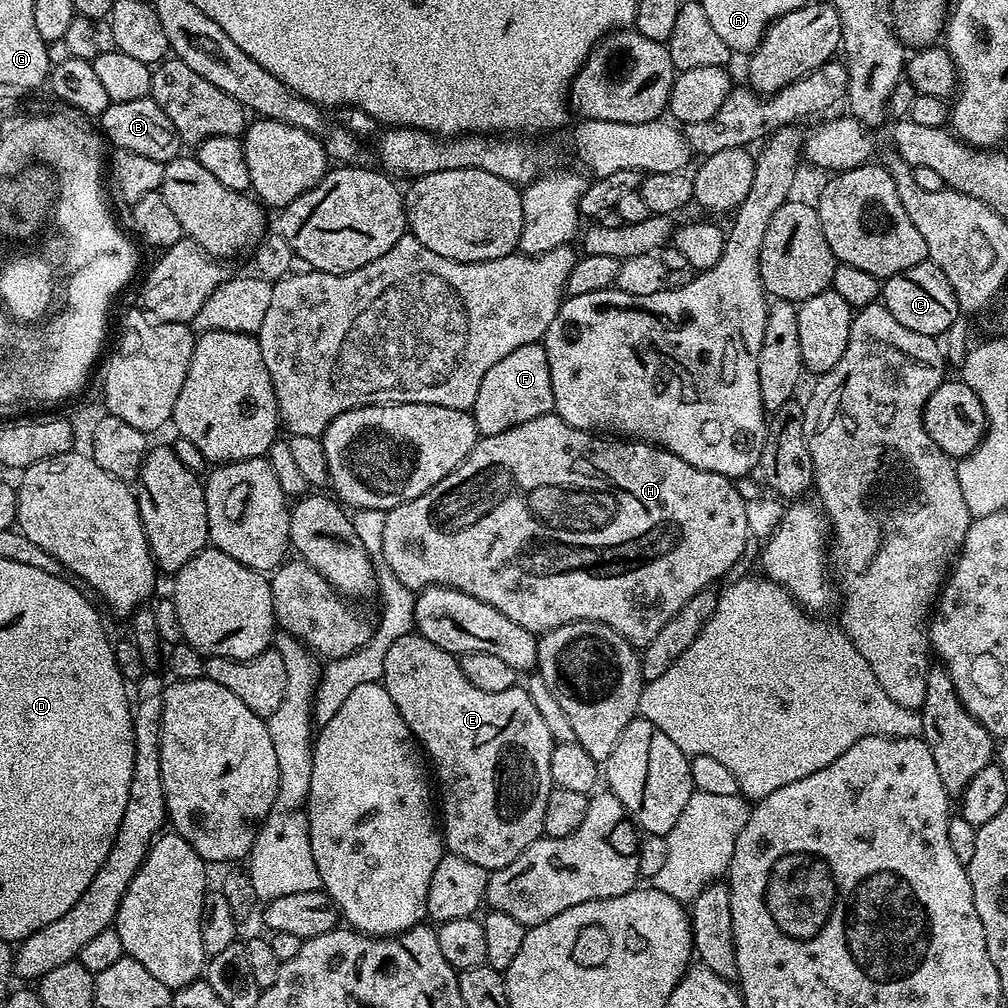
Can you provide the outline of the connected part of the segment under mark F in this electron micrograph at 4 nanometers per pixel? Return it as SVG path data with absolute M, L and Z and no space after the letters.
M543 343L518 346L514 354L506 354L502 362L490 366L486 378L482 378L482 386L478 386L478 398L474 398L474 406L470 413L480 436L493 436L502 434L502 430L510 430L522 422L530 422L530 418L538 418L546 415L554 409L554 390L550 386L550 366L546 358L546 350Z

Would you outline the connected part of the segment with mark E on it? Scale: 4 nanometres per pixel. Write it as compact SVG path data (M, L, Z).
M419 634L398 638L390 646L382 683L390 698L394 698L398 714L416 737L419 747L440 771L437 776L435 773L434 780L440 783L438 808L442 813L445 849L451 855L466 858L466 862L488 869L489 873L510 866L526 846L544 836L546 798L550 798L554 787L550 774L554 741L527 691L520 686L497 692L470 686L466 674L462 674L459 659Z

